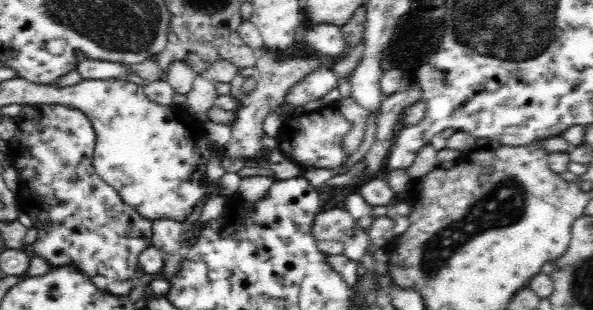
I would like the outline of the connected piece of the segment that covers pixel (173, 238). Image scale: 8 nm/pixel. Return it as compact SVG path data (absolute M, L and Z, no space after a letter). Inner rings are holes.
M159 217L152 222L152 244L163 255L163 268L155 274L144 274L140 284L148 284L155 277L165 277L170 284L172 278L177 276L185 253L185 247L181 245L183 229L183 223L171 217Z

